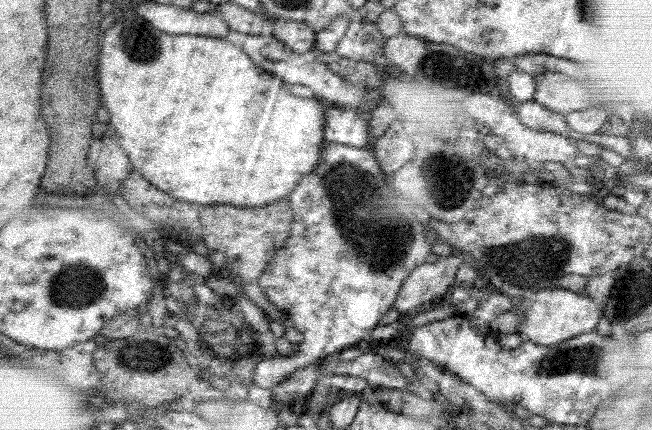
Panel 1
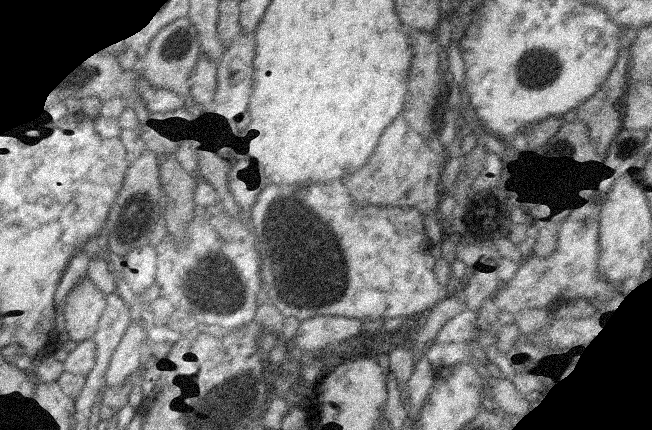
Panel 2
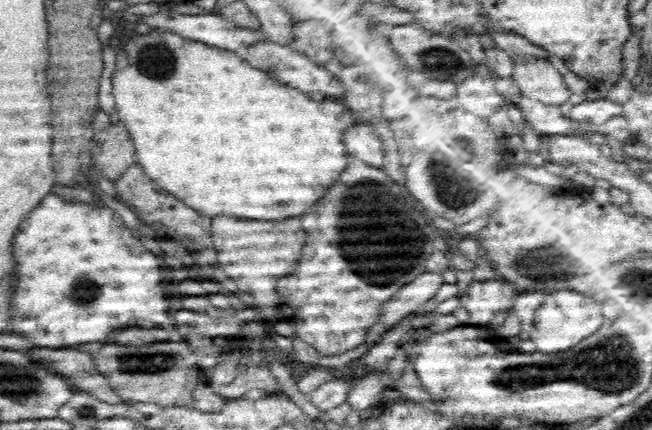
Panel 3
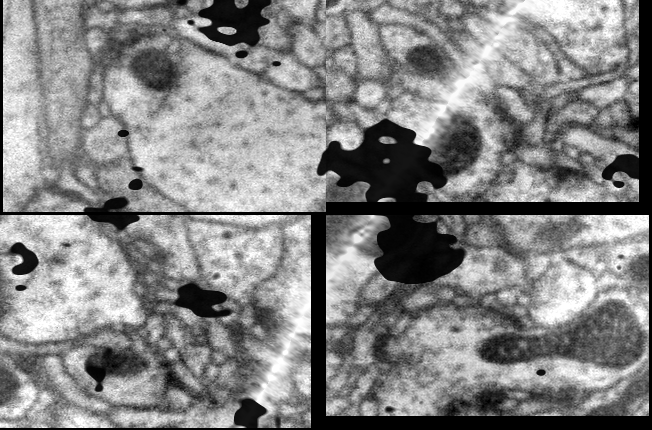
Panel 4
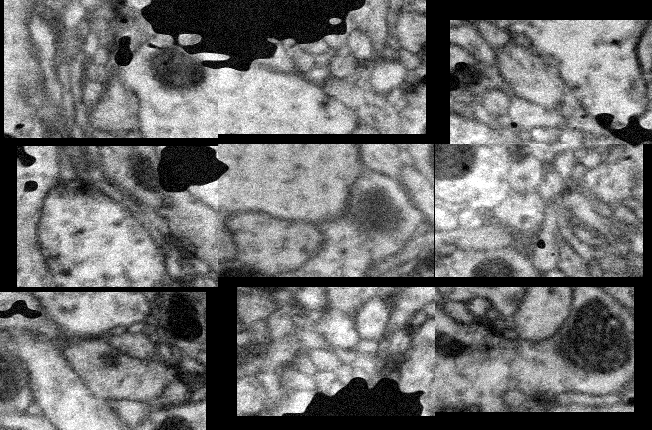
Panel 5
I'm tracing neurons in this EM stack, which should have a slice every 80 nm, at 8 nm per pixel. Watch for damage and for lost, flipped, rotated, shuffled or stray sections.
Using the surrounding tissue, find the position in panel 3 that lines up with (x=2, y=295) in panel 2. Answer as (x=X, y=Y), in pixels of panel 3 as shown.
(x=588, y=11)

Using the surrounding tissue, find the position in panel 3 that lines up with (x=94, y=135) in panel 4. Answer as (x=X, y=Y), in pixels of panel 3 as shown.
(x=103, y=135)

